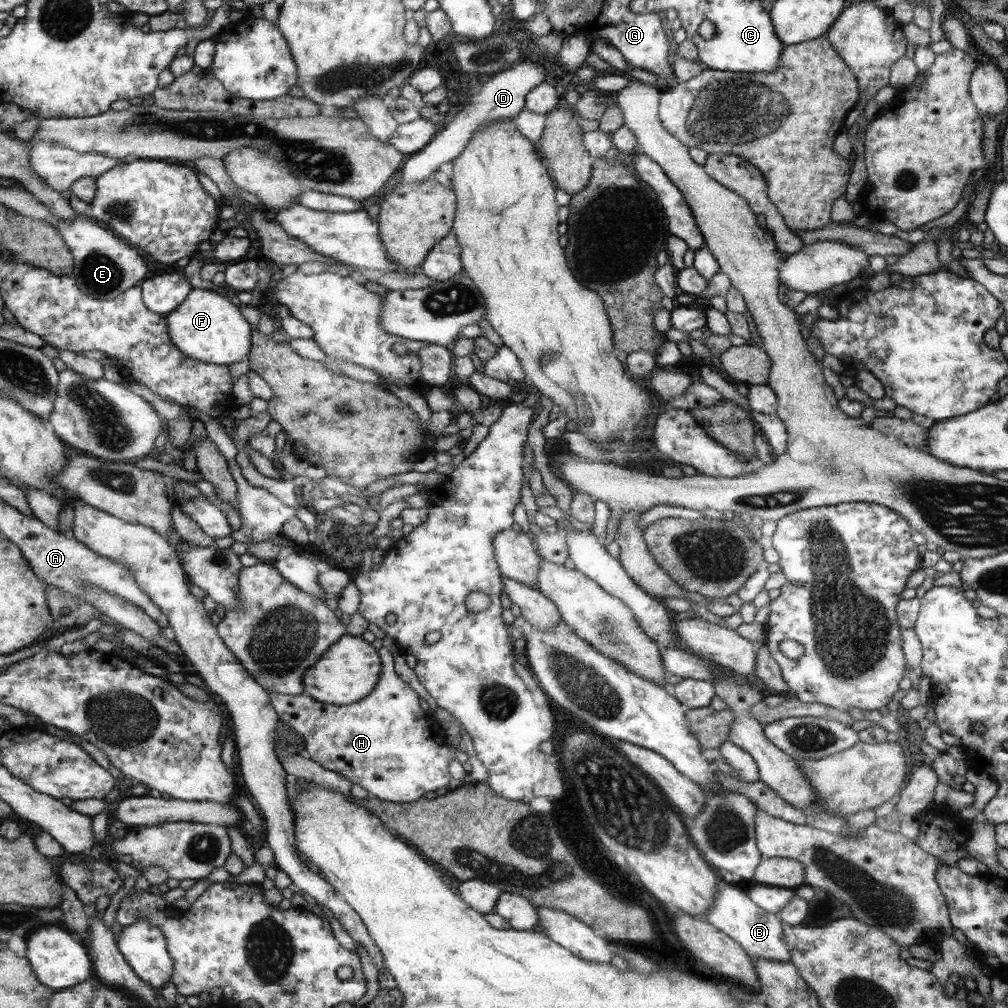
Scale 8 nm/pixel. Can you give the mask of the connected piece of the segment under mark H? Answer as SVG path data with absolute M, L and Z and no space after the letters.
M384 646L379 649L383 672L378 686L358 703L337 705L315 697L285 695L266 689L280 719L288 723L305 743L308 759L345 776L376 797L393 803L412 803L426 792L450 784L448 762L456 759L446 739L440 740L434 724L420 708L418 693L394 671L394 657Z

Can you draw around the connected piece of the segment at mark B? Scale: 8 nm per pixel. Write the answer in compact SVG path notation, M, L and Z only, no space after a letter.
M720 880L718 887L719 894L715 898L714 906L704 919L720 929L720 932L727 933L727 936L738 941L754 959L790 961L791 955L782 931L782 918L777 913L766 912L760 908L746 890L740 890L725 880Z

